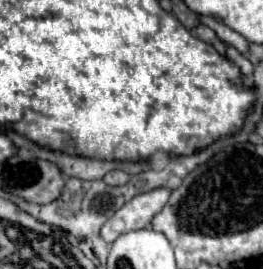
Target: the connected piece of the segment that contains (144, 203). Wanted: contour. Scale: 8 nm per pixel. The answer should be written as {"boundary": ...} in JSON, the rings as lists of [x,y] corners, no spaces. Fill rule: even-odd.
{"boundary":[[[159,187],[147,193],[141,193],[133,197],[129,203],[125,203],[101,229],[101,237],[107,243],[113,243],[119,235],[133,231],[133,229],[143,229],[151,225],[151,219],[167,205],[169,201],[169,189]]]}

